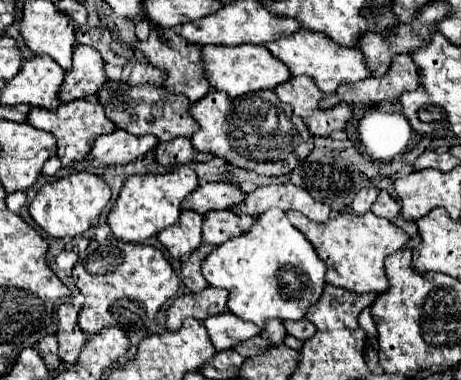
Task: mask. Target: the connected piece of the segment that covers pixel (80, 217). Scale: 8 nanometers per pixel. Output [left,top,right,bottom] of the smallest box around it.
[28,173,112,237]

